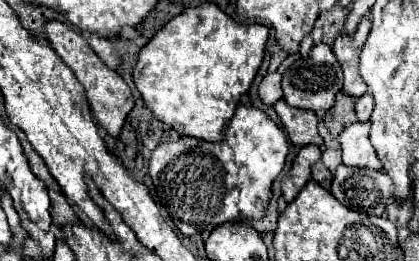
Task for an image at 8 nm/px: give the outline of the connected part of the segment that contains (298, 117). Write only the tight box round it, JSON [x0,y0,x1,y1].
[273,99,323,147]

